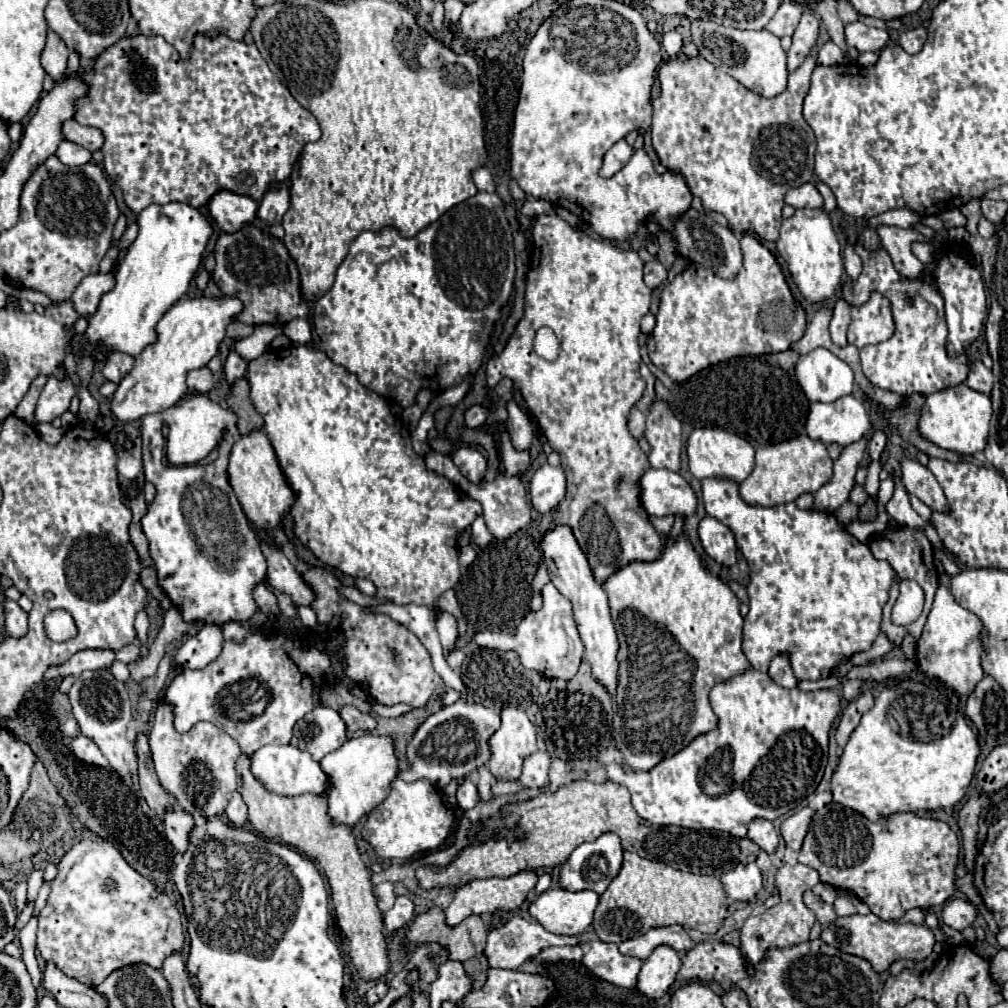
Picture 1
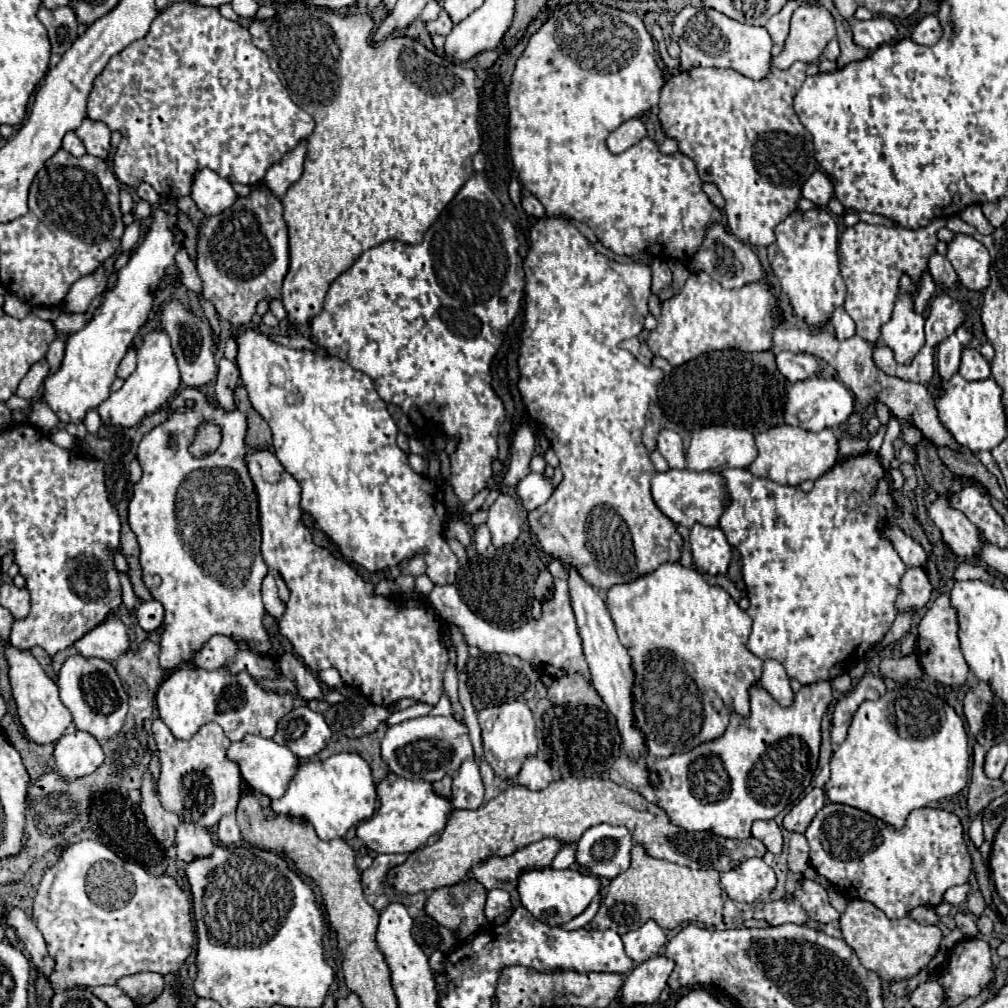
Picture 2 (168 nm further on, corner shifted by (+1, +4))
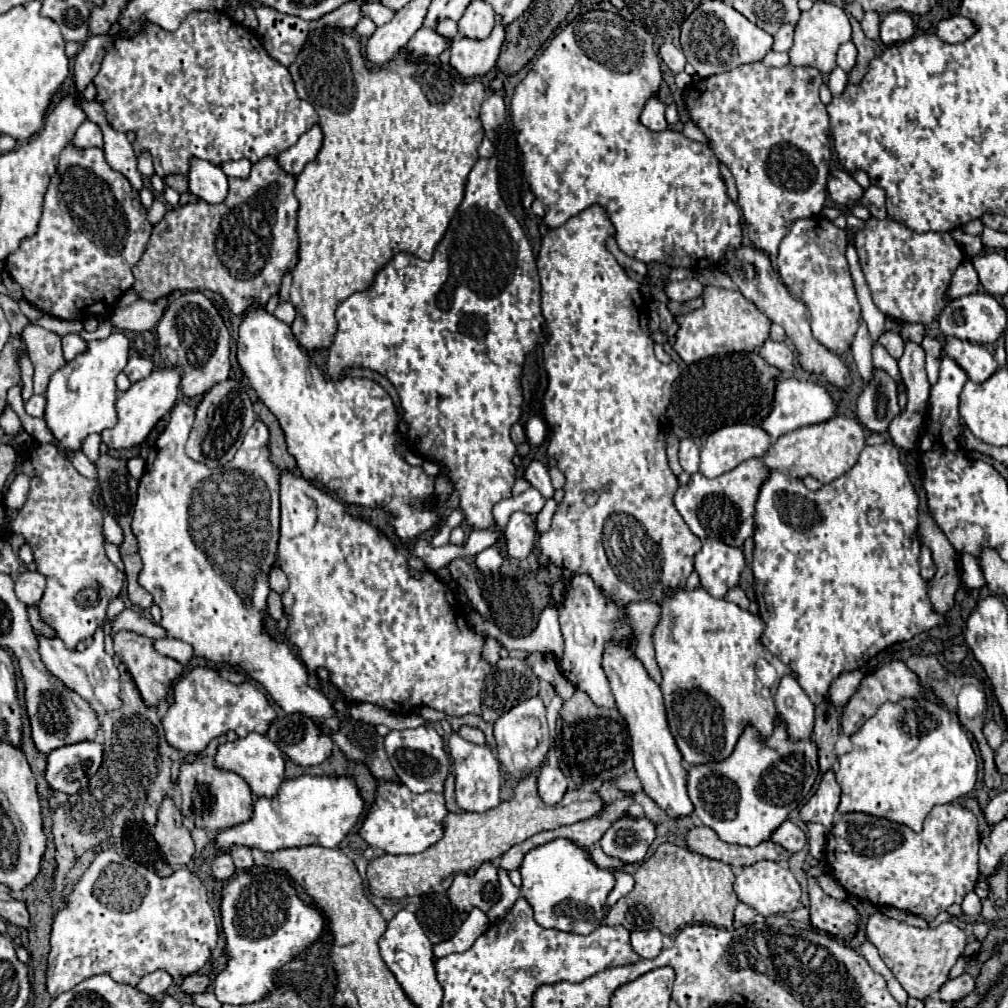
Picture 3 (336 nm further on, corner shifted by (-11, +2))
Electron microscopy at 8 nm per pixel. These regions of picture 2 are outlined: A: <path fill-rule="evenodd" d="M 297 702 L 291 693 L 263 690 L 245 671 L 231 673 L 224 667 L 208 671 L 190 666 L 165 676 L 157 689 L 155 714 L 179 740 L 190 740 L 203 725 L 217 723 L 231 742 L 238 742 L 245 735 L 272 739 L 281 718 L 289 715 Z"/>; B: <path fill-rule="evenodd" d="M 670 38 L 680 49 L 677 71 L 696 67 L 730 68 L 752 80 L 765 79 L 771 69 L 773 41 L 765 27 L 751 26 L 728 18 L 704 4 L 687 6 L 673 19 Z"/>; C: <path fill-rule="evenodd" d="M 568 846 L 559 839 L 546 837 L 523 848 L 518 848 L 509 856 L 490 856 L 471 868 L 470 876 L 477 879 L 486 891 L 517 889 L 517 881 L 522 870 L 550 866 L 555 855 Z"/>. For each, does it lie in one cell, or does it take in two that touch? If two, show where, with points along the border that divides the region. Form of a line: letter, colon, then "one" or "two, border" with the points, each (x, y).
A: one
B: one
C: one

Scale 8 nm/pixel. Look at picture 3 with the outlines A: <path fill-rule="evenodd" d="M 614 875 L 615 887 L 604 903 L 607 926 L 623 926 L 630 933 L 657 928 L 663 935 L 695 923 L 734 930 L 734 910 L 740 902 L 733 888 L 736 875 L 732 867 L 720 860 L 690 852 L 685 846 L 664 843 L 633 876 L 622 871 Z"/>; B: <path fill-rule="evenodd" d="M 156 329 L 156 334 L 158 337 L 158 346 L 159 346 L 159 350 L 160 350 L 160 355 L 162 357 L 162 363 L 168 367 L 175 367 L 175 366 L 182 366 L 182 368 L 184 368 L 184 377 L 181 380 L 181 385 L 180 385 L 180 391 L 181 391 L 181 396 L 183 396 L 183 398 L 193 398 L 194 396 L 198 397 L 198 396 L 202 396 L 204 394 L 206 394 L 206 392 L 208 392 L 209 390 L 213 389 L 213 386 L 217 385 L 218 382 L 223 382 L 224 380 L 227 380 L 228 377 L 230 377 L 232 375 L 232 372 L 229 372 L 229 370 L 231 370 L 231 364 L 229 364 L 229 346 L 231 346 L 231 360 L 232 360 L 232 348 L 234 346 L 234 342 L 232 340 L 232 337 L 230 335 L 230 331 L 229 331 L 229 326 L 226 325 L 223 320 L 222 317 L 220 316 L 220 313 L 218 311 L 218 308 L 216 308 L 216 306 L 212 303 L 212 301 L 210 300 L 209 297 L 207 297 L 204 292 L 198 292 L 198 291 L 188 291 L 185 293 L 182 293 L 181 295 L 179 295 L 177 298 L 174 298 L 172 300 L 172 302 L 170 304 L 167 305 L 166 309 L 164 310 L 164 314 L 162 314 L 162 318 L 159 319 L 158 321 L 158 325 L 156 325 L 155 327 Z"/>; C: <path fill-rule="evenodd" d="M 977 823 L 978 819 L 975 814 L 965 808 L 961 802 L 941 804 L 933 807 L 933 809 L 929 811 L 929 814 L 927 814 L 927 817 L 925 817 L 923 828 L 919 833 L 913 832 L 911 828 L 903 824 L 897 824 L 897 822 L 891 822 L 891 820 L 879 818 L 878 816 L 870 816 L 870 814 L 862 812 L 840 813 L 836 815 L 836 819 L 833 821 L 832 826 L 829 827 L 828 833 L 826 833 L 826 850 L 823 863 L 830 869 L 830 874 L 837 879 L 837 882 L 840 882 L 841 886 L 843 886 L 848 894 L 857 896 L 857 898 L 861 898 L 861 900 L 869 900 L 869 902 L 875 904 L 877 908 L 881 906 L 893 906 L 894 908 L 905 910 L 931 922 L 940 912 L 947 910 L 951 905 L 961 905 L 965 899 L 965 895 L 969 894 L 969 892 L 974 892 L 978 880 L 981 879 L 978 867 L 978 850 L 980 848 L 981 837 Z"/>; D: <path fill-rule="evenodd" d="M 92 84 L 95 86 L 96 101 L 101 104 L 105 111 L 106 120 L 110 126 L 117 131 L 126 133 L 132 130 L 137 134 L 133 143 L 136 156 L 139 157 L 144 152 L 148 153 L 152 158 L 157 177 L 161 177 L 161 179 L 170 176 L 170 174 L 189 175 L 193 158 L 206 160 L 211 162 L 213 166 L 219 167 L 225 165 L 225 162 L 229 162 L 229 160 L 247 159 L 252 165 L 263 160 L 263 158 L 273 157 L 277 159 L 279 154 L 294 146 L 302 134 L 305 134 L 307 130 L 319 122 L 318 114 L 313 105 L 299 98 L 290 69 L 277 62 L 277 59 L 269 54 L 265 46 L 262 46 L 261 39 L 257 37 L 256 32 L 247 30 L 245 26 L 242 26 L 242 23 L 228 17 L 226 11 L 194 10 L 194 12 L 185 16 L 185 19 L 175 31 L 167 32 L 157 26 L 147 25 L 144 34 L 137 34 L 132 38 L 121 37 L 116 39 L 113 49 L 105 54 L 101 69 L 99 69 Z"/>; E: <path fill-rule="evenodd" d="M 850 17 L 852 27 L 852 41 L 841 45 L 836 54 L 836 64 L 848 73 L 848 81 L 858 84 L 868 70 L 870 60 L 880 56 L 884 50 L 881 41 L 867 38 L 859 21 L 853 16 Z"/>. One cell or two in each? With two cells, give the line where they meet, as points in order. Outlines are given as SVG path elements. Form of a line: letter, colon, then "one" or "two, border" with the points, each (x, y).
A: two, border (632, 876), (633, 886), (631, 889), (607, 912)
B: one
C: one
D: one
E: two, border (852, 41), (857, 55), (849, 72)

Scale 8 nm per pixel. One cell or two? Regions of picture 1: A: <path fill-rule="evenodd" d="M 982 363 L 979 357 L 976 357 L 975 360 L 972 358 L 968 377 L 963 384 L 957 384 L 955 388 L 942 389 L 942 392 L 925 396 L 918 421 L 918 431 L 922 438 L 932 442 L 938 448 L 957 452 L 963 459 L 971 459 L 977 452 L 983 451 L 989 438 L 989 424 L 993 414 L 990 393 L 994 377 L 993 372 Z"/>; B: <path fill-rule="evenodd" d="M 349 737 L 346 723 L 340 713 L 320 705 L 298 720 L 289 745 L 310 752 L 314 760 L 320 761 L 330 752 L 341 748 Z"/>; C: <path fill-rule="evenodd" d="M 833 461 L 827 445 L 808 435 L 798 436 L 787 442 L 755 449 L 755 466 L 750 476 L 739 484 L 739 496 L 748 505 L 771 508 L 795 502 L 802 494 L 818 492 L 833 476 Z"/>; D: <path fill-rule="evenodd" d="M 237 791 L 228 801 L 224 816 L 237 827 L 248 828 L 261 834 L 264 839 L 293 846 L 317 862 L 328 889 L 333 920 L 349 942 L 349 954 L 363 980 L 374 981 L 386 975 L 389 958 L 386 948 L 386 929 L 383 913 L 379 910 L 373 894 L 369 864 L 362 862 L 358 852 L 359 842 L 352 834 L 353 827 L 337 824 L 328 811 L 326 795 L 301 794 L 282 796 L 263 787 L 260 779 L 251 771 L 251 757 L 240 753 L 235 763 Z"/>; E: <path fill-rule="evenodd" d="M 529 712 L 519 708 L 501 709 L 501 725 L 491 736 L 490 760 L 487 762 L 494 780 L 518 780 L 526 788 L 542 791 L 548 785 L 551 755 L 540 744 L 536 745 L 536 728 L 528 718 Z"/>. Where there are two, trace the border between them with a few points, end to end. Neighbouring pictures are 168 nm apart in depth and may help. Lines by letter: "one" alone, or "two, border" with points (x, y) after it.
A: two, border (963, 384), (965, 383), (969, 387), (989, 395)
B: one
C: one
D: two, border (236, 791), (241, 795), (247, 807), (246, 822), (248, 825)
E: two, border (541, 747), (533, 751), (522, 762), (518, 779)

